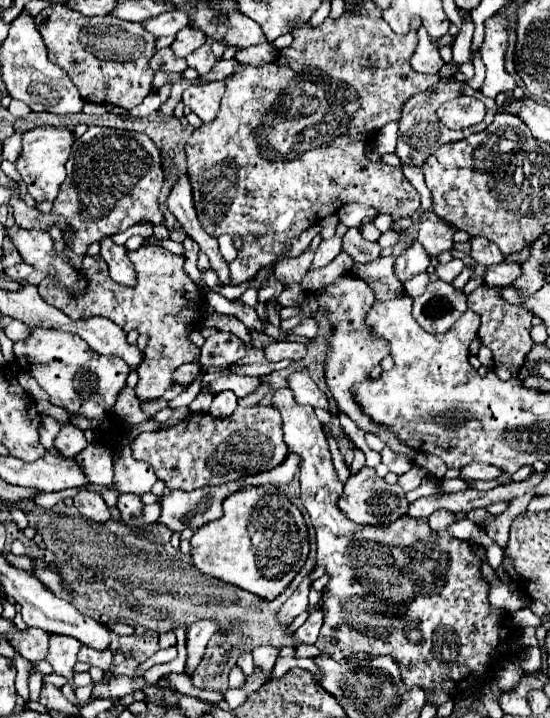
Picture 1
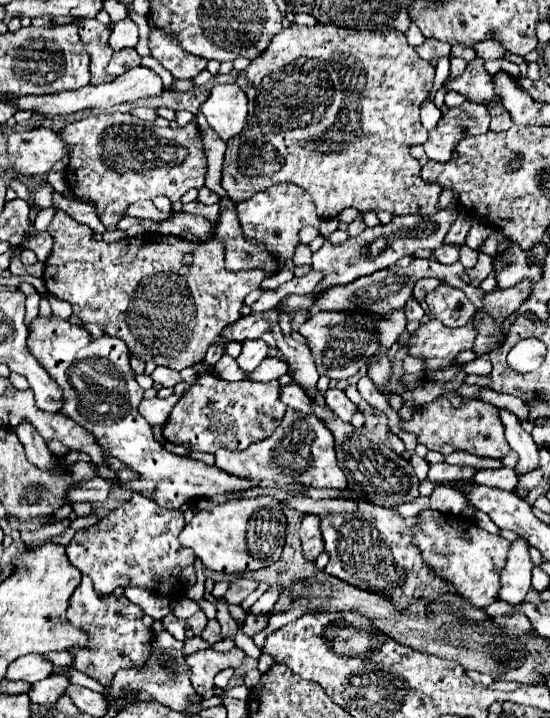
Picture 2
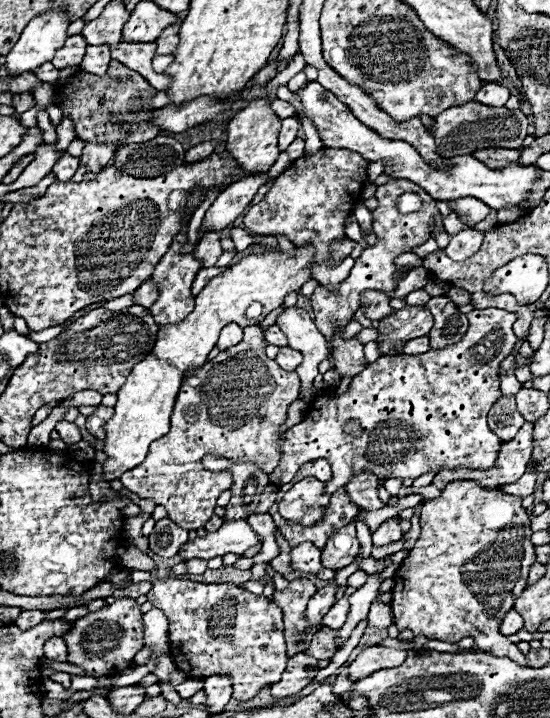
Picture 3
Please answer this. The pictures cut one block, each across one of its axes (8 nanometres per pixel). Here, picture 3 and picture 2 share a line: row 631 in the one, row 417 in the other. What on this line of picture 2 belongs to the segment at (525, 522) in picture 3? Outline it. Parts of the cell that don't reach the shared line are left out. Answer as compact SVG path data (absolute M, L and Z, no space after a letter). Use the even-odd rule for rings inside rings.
M460 394L458 398L462 406L454 408L446 396L438 396L436 400L420 406L420 410L416 410L410 420L400 420L400 428L404 432L416 434L418 444L424 444L428 450L436 450L444 456L456 450L464 450L480 458L496 458L496 460L504 458L510 452L510 446L504 438L504 426L500 424L498 408L482 400L464 398Z

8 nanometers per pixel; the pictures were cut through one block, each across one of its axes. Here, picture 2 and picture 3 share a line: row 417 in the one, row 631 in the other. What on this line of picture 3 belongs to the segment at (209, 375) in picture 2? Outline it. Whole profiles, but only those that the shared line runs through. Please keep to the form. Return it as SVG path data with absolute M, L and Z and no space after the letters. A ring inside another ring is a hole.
M158 578L146 598L152 606L164 610L170 622L174 662L190 678L206 678L210 674L248 674L248 686L236 688L232 694L238 700L250 700L262 686L280 680L288 656L282 612L270 598L256 596L232 582L190 584L190 580L180 578Z

